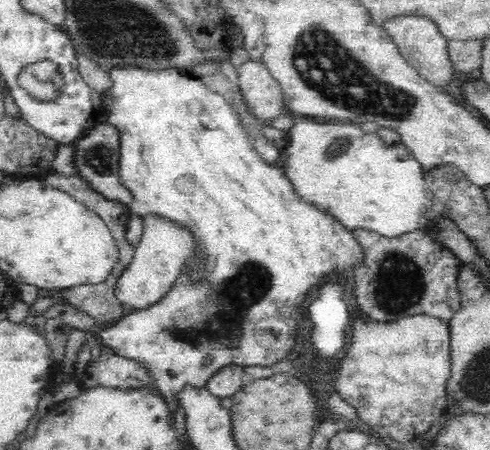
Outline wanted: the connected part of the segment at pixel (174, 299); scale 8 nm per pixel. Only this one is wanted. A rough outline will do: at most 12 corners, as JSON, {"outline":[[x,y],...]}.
{"outline":[[110,67],[133,213],[203,274],[97,337],[172,404],[364,263],[182,67]]}

